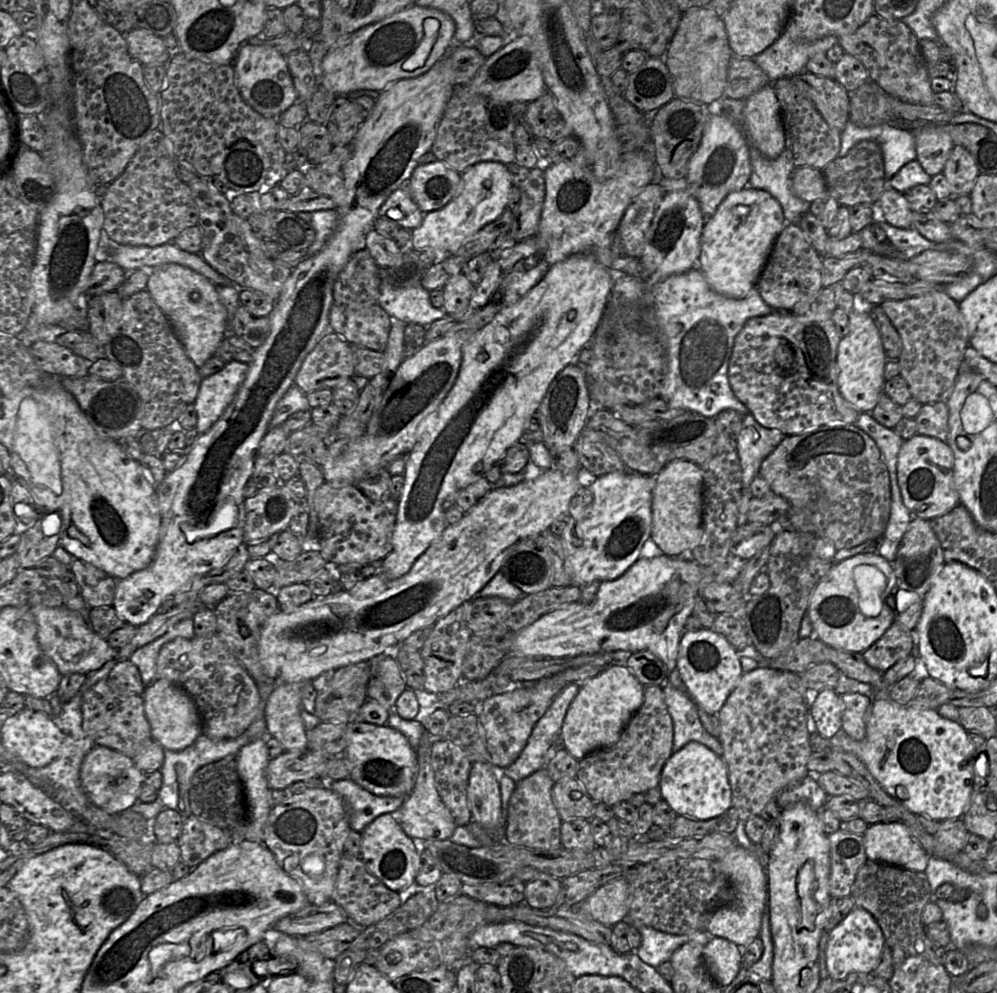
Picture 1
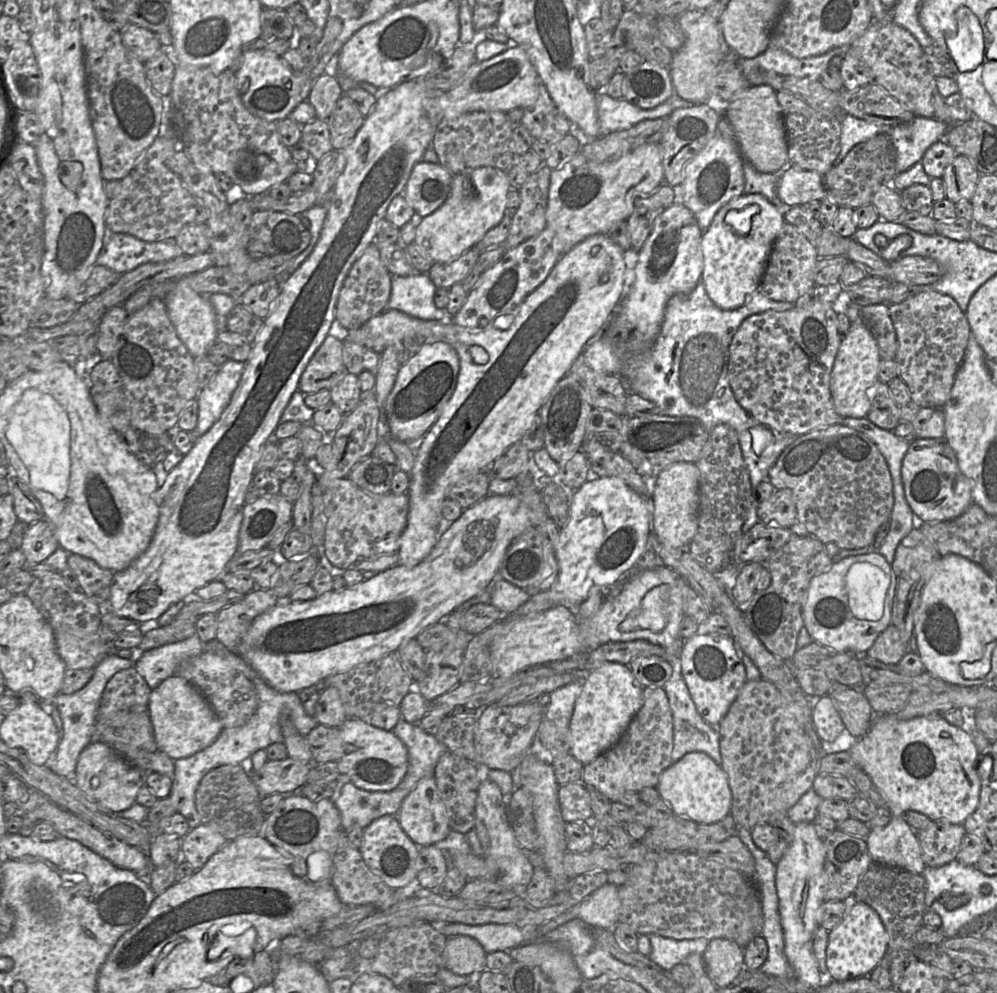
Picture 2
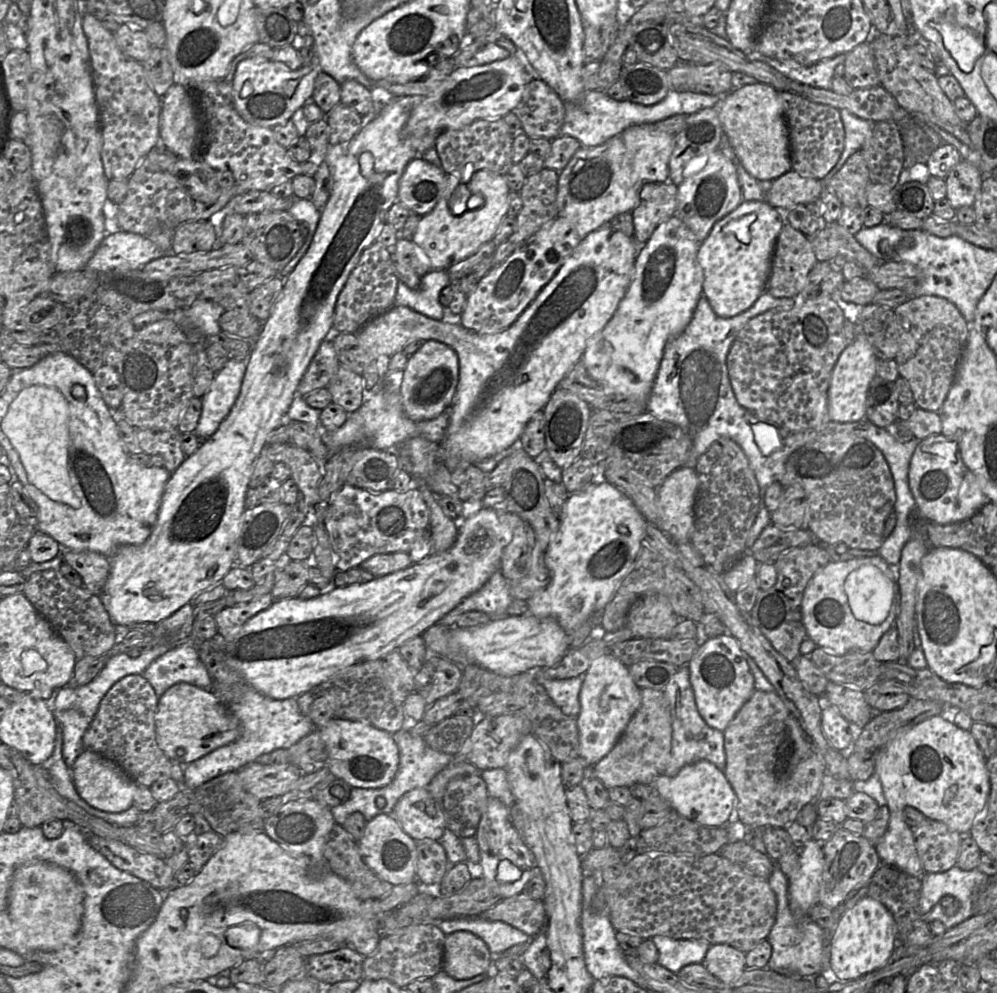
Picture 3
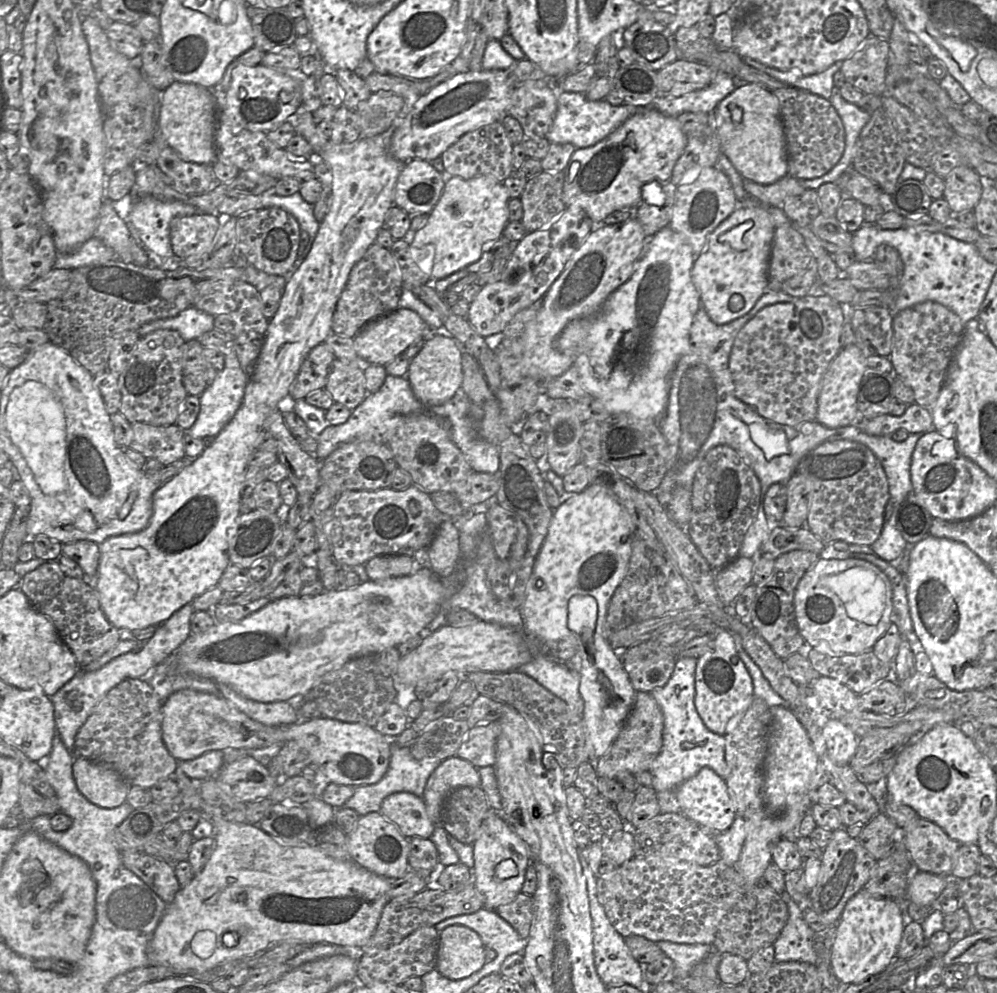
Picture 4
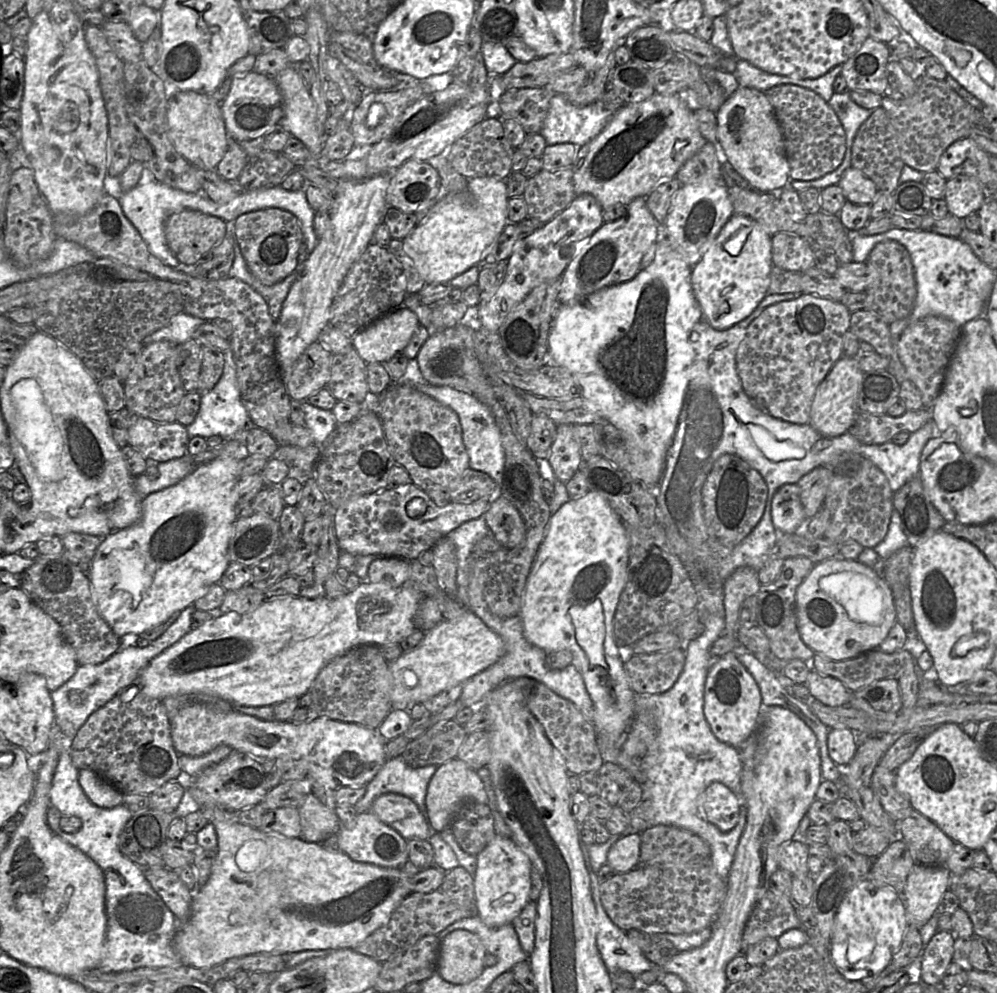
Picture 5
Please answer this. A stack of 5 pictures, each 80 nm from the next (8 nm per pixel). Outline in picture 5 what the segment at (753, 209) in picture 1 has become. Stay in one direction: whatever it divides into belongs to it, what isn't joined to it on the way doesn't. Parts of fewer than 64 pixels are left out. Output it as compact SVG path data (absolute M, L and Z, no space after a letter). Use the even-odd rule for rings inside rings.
M734 214L725 224L723 229L719 233L719 235L716 237L716 239L707 248L701 260L692 267L692 286L693 286L695 297L702 310L703 319L706 320L714 329L720 330L720 331L727 330L733 327L734 325L736 325L737 323L746 319L759 306L760 302L769 293L772 266L773 266L772 236L769 233L767 233L759 223L752 220L751 218Z

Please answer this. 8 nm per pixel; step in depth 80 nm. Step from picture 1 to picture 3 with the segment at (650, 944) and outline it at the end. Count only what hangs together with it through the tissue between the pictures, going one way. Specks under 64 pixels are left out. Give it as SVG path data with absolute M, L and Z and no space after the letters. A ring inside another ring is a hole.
M653 936L659 958L658 964L671 972L677 972L688 964L704 964L710 943L697 939L672 939L665 936Z

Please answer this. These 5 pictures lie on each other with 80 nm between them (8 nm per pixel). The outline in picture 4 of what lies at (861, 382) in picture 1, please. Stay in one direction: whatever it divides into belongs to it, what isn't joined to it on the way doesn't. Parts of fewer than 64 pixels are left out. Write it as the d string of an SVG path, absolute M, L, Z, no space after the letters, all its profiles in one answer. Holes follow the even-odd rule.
M857 345L844 347L830 364L821 381L818 394L816 422L827 428L840 428L858 425L861 420L858 410L858 394L861 381L867 371L867 356Z

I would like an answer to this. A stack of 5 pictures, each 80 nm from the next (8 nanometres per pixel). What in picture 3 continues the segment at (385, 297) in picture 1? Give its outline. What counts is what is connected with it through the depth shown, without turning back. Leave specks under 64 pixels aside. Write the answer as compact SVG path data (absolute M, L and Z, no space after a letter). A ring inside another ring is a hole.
M430 270L421 277L418 289L410 289L399 281L394 306L404 306L434 320L448 317L447 309L439 302L441 290L449 285L446 270Z

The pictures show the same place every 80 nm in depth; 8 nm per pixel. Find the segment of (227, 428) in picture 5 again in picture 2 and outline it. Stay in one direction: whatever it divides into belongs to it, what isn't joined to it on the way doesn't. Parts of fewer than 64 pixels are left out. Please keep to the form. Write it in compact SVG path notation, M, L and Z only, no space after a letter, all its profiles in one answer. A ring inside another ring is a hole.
M228 359L197 394L198 421L195 432L203 435L229 404L245 369L245 362Z

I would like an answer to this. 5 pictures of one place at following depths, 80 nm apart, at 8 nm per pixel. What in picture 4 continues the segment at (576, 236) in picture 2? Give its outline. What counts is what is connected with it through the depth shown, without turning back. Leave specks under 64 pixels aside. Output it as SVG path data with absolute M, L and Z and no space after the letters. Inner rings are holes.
M654 108L641 109L600 142L577 148L564 170L563 201L566 207L581 208L596 226L616 210L636 209L642 201L645 185L654 184L650 186L653 188L670 182L673 168L687 145L688 136L682 131L677 117L665 115Z

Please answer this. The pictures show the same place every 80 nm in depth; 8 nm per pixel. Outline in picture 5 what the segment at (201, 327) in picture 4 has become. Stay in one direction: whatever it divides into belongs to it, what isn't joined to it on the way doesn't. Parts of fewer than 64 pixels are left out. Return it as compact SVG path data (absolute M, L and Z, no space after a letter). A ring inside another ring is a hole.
M182 311L173 316L165 327L148 335L142 342L146 345L152 342L168 340L176 345L180 345L193 338L196 328L203 322L204 320Z

